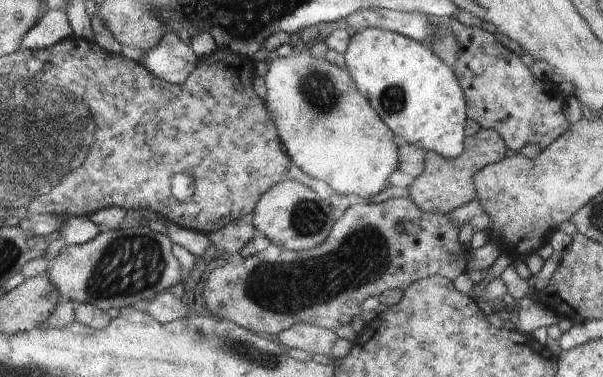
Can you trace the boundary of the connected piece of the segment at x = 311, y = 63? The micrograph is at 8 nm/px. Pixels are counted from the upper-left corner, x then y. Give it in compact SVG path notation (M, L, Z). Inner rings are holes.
M307 47L299 55L273 59L264 81L267 89L265 107L272 114L274 124L280 130L278 134L282 136L295 166L312 178L326 182L336 194L355 194L367 200L387 188L390 174L400 169L399 146L394 138L396 133L386 126L367 97L358 90L354 77L346 67L312 56Z

